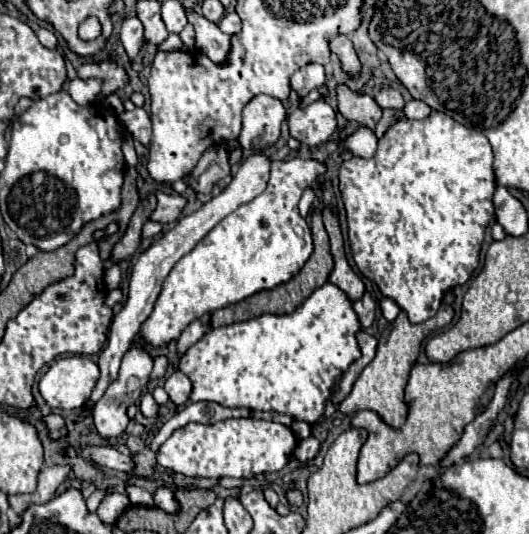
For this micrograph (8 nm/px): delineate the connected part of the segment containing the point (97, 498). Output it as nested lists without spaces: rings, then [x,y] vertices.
[[[97,488],[97,490],[87,498],[87,508],[91,508],[91,512],[95,512],[107,494],[109,494],[109,490],[105,490],[105,488]]]

